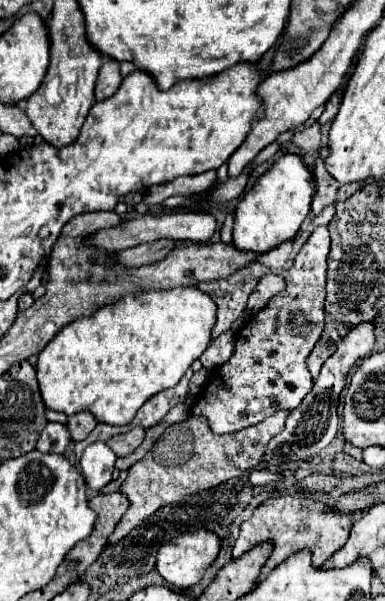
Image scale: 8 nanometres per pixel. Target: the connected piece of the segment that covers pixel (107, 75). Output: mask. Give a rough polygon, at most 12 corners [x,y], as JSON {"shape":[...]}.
{"shape":[[106,58],[96,80],[96,100],[114,96],[120,64]]}

